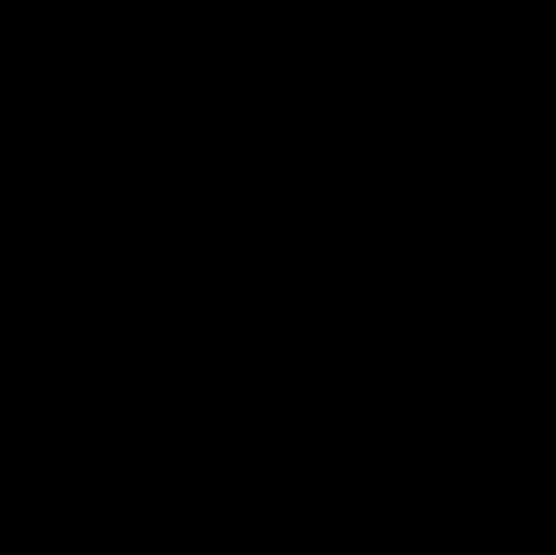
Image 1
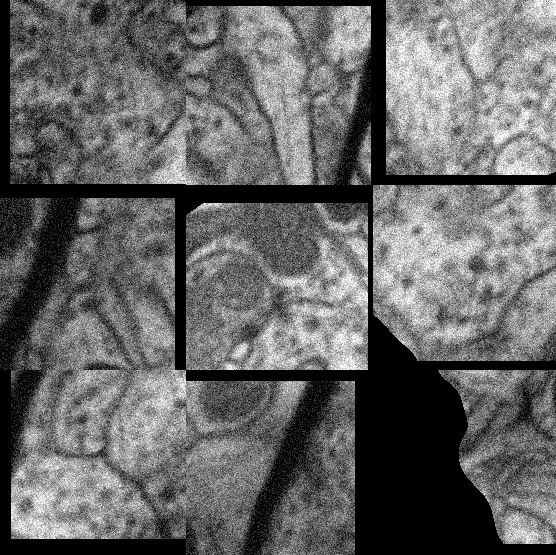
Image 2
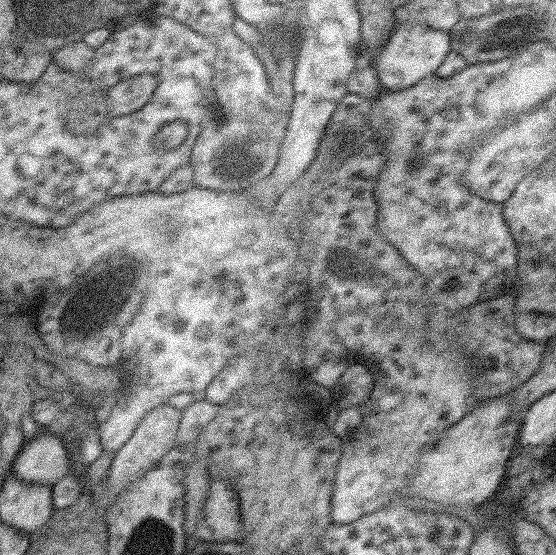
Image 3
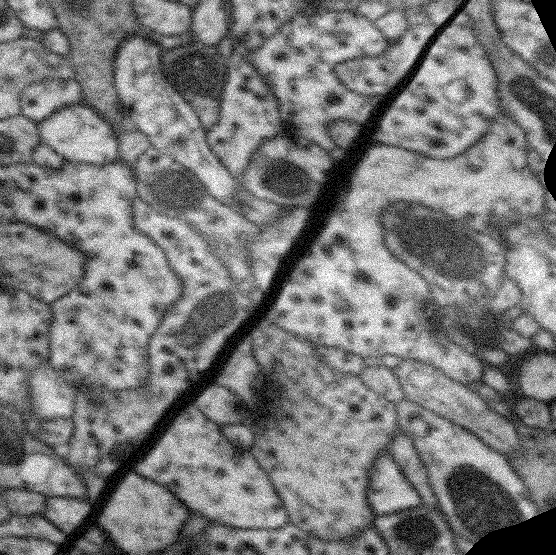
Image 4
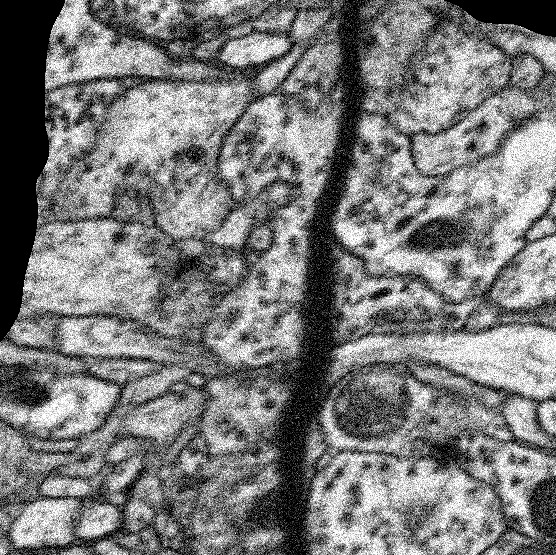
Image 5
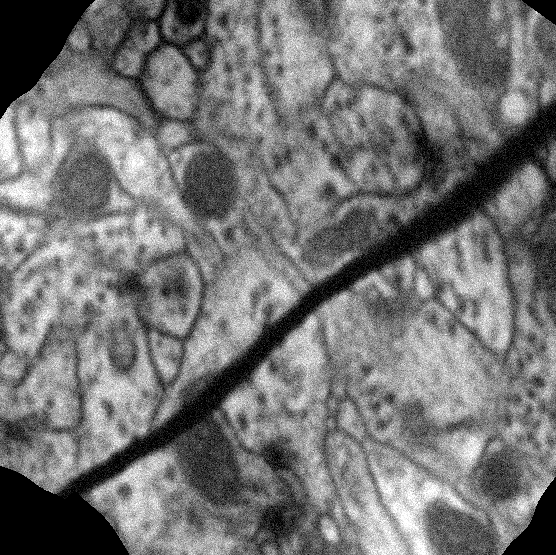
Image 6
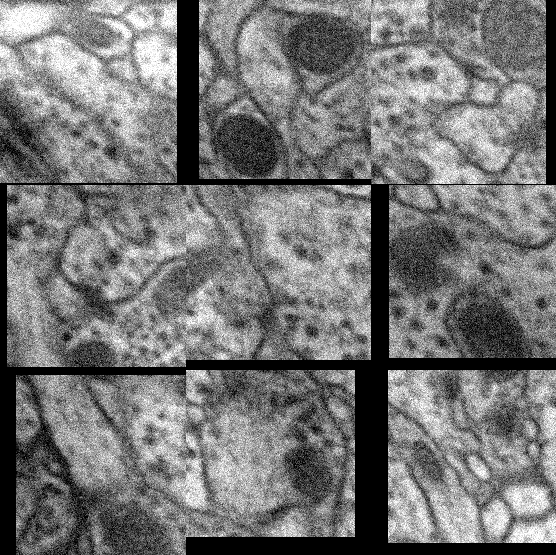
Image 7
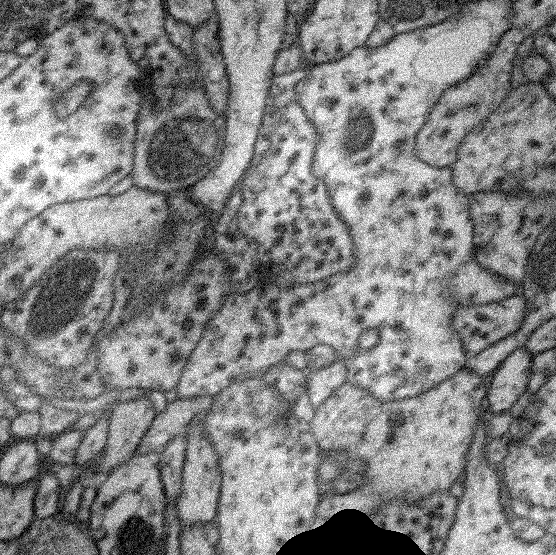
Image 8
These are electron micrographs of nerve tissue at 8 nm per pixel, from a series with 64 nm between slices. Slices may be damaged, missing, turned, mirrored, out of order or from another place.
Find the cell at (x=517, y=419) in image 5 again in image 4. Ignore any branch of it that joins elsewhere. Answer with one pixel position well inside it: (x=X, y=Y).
(x=211, y=16)

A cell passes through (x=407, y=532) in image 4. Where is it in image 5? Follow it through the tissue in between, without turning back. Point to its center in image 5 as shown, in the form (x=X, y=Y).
(x=40, y=335)

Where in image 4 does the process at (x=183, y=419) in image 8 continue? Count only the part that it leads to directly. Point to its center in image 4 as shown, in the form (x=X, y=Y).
(x=380, y=378)

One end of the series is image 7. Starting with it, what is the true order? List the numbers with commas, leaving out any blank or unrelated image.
7, 6, 4, 3, 2, 8, 5

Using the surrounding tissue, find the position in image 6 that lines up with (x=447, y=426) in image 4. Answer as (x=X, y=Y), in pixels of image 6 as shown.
(x=382, y=491)

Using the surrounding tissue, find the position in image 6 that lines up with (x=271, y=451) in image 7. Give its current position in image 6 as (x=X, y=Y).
(x=418, y=381)

